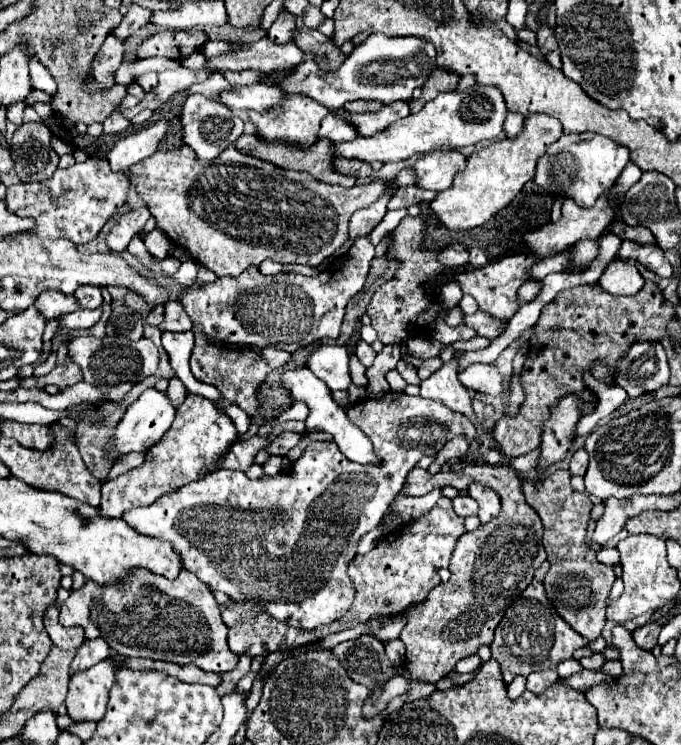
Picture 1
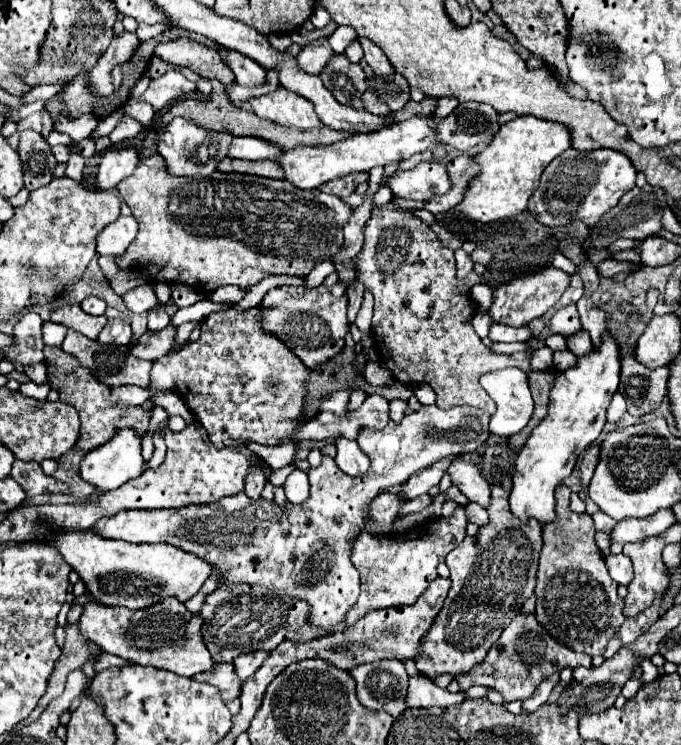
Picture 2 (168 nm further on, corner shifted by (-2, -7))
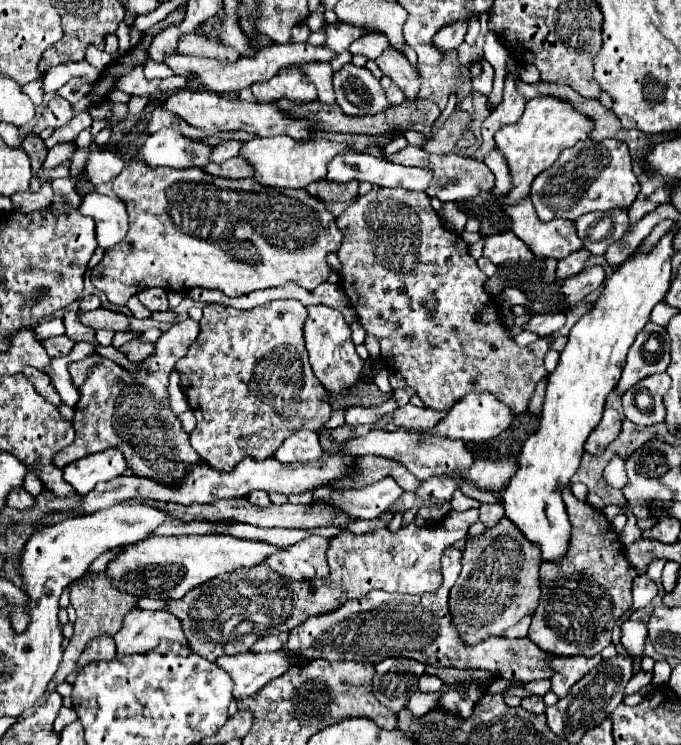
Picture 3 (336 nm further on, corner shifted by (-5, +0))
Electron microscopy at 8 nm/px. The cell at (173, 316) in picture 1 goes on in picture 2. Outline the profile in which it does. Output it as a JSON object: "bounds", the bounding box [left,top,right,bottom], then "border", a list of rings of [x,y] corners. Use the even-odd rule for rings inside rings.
{"bounds":[130,327,176,361],"border":[[[166,327],[162,331],[146,331],[140,337],[140,343],[130,347],[130,355],[136,355],[138,359],[150,359],[156,361],[164,357],[172,349],[176,327]]]}

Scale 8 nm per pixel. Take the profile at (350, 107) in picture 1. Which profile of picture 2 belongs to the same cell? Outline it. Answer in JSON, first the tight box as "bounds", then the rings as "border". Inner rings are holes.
{"bounds":[362,89,390,115],"border":[[[368,89],[368,91],[362,95],[362,101],[364,101],[364,105],[366,105],[366,109],[368,109],[370,113],[374,113],[374,115],[390,115],[388,105],[382,103],[372,89]]]}

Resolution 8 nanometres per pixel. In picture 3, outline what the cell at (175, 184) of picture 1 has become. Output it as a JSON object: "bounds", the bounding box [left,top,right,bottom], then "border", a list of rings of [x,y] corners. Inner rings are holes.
{"bounds":[91,160,341,304],"border":[[[131,160],[123,172],[113,180],[113,190],[115,194],[125,202],[127,212],[129,212],[129,232],[127,236],[113,246],[111,250],[105,252],[103,260],[91,270],[91,282],[97,290],[105,292],[105,296],[113,302],[113,304],[127,304],[127,300],[135,294],[139,294],[143,288],[151,288],[151,286],[159,286],[165,290],[177,290],[177,292],[185,292],[191,288],[213,288],[213,290],[221,290],[225,296],[243,296],[249,294],[253,290],[263,290],[263,288],[273,288],[273,286],[281,286],[289,280],[297,282],[299,286],[313,290],[317,284],[325,282],[331,266],[327,264],[325,256],[329,252],[337,252],[339,244],[341,244],[341,232],[337,228],[335,216],[327,210],[325,202],[311,196],[309,192],[305,192],[305,188],[271,188],[271,186],[263,186],[253,178],[221,178],[221,176],[213,176],[207,174],[205,170],[199,168],[187,168],[187,170],[171,170],[171,168],[151,168],[149,164],[145,164],[143,160]]]}

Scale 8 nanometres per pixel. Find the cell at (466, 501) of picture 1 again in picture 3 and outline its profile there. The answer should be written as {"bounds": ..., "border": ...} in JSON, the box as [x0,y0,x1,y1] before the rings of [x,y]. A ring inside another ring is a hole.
{"bounds":[479,502,503,528],"border":[[[495,502],[495,504],[481,504],[479,506],[479,520],[487,526],[487,528],[491,528],[493,524],[497,524],[501,518],[503,518],[503,506],[499,504],[499,502]]]}

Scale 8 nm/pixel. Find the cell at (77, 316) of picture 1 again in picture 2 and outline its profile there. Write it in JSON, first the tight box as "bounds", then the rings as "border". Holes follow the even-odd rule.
{"bounds":[44,321,66,347],"border":[[[46,321],[44,323],[44,343],[46,345],[60,347],[62,341],[64,341],[64,335],[66,335],[66,327],[64,325],[54,323],[54,321]]]}

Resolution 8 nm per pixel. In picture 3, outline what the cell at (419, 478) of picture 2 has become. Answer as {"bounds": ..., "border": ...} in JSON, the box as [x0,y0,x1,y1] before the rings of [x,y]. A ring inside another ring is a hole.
{"bounds":[313,476,403,518],"border":[[[387,476],[371,486],[361,490],[331,490],[331,488],[315,488],[313,500],[325,500],[335,504],[349,516],[355,518],[377,518],[403,496],[403,488],[395,482],[395,478]]]}

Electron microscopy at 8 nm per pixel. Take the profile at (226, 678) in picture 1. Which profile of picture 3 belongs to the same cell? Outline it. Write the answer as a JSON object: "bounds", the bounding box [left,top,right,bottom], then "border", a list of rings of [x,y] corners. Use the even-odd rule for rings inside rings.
{"bounds":[251,632,289,654],"border":[[[287,632],[267,636],[267,638],[259,640],[259,642],[251,648],[251,652],[255,652],[255,654],[261,654],[261,652],[277,652],[277,650],[281,650],[281,648],[283,648],[283,644],[287,642],[287,636],[289,636]]]}

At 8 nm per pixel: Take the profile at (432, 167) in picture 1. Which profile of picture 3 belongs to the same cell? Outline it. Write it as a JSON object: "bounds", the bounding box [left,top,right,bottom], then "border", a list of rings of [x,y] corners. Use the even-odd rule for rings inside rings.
{"bounds":[327,154,433,192],"border":[[[339,154],[329,164],[327,180],[335,182],[347,182],[357,178],[367,180],[377,186],[387,188],[405,188],[415,192],[425,192],[427,186],[433,180],[433,172],[429,168],[417,168],[417,166],[401,166],[393,164],[385,158],[377,158],[371,154]]]}

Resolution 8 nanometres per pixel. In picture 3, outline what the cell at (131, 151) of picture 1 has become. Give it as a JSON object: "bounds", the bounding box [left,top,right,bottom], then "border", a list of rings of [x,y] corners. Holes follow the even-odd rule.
{"bounds":[85,150,127,184],"border":[[[99,150],[93,152],[85,164],[85,174],[93,184],[109,182],[121,174],[121,168],[127,164],[127,160],[119,152],[111,150]]]}

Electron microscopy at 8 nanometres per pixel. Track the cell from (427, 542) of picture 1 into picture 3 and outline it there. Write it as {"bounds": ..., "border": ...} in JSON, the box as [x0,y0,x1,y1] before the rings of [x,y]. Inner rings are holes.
{"bounds":[167,508,477,662],"border":[[[469,508],[463,512],[451,510],[439,526],[411,524],[397,532],[381,528],[369,534],[343,530],[331,540],[331,548],[327,550],[331,568],[329,580],[283,580],[283,576],[271,572],[265,564],[257,564],[251,568],[237,568],[227,576],[217,576],[201,584],[201,588],[193,588],[181,600],[169,602],[167,610],[181,620],[189,646],[199,656],[213,662],[223,654],[249,652],[257,640],[293,630],[311,616],[335,612],[347,600],[357,600],[371,592],[371,588],[399,594],[435,592],[441,584],[439,556],[447,546],[465,538],[469,526],[477,520],[477,508]]]}

